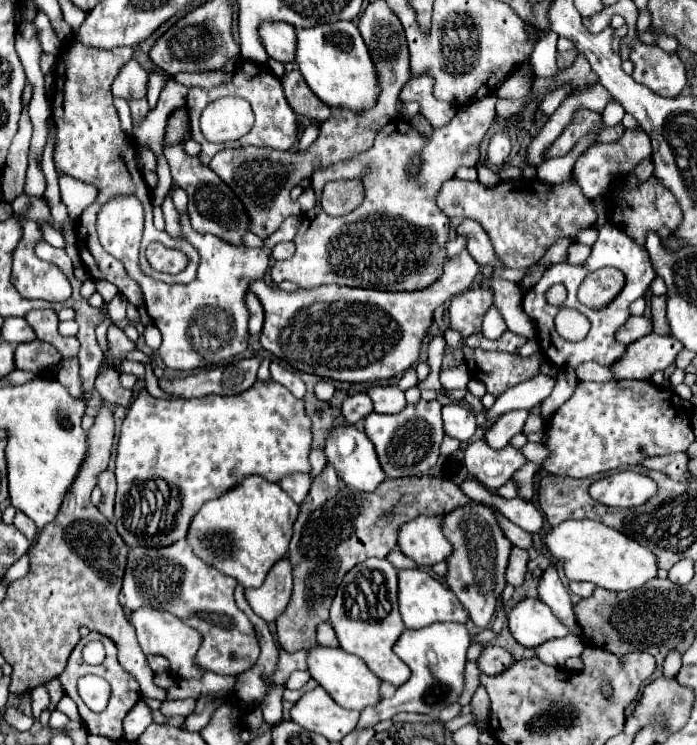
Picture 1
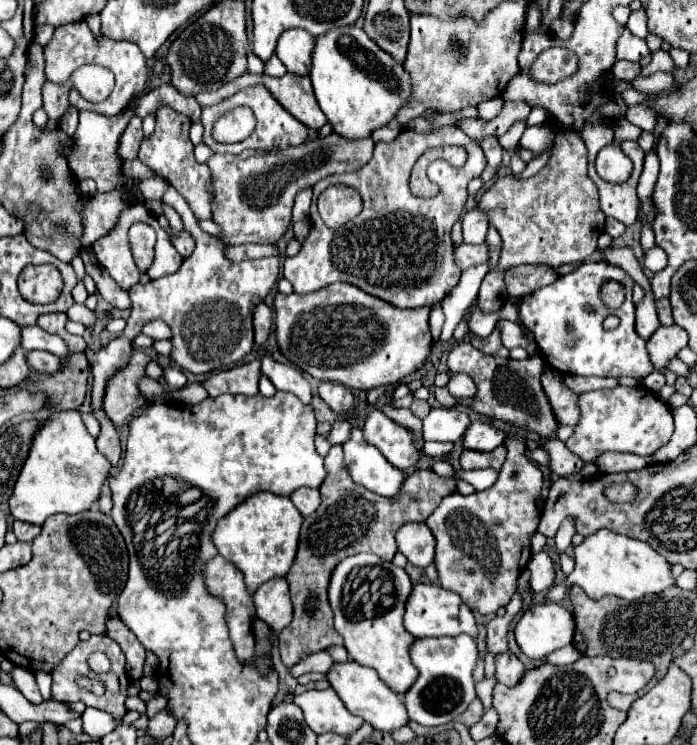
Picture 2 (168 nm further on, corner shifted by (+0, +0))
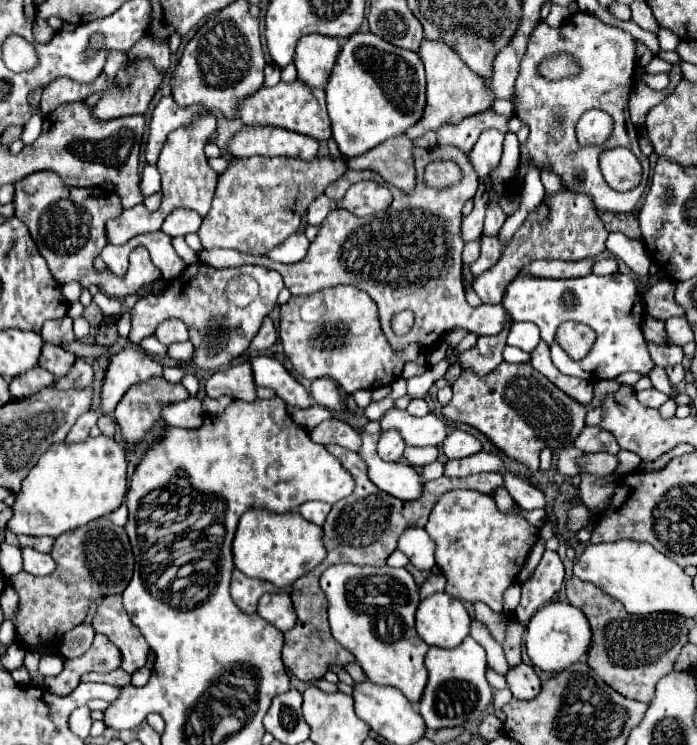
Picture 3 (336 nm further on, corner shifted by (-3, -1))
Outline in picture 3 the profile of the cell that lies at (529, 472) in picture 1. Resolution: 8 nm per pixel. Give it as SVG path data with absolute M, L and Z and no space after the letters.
M452 490L446 492L432 508L426 532L436 542L436 564L446 578L446 592L464 602L484 602L494 612L502 612L502 594L516 582L518 572L524 566L524 560L532 546L538 540L538 528L528 524L518 514L502 514L496 508L494 498L486 498L474 490Z

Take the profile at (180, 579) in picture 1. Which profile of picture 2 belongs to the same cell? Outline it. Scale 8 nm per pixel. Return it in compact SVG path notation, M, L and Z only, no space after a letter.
M215 555L209 561L205 561L203 577L205 577L207 591L213 597L219 597L225 603L225 621L227 621L227 627L229 627L229 635L231 635L231 643L233 643L235 655L239 657L239 661L251 659L253 653L255 653L255 633L251 633L251 621L253 621L253 615L255 615L255 609L253 609L251 595L245 589L243 575L225 557Z

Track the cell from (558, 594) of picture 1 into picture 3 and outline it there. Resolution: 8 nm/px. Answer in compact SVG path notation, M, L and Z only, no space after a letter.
M576 506L568 512L568 530L570 532L578 532L580 528L584 528L590 522L590 512L584 506Z

